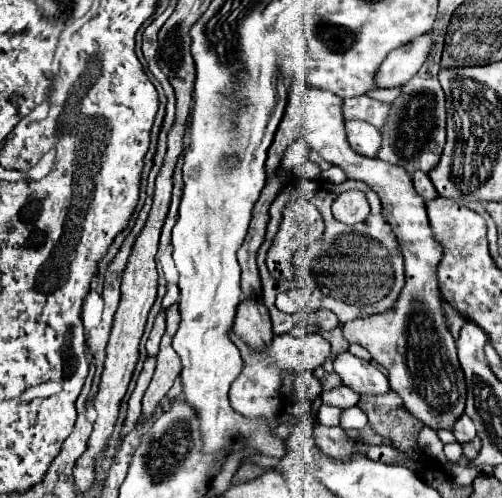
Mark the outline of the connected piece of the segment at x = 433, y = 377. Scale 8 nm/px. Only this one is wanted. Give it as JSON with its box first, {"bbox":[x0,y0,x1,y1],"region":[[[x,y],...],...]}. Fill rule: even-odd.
{"bbox":[302,88,466,430],"region":[[[306,88],[302,94],[304,104],[304,130],[302,136],[312,144],[324,160],[340,166],[348,178],[362,180],[374,188],[382,200],[384,220],[392,226],[402,248],[406,266],[406,284],[396,304],[386,314],[374,314],[356,318],[342,324],[342,332],[348,342],[362,344],[372,358],[386,370],[390,388],[404,400],[406,410],[432,430],[452,430],[454,422],[464,414],[466,382],[458,362],[456,342],[446,326],[442,312],[440,288],[436,278],[436,266],[442,260],[442,244],[434,238],[430,220],[426,216],[424,200],[412,186],[412,176],[394,164],[386,164],[378,158],[356,154],[344,132],[342,98],[320,88]]]}

